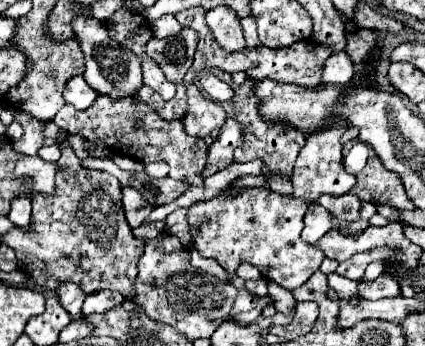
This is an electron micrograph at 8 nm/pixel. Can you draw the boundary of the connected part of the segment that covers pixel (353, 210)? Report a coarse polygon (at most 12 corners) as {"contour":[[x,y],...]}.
{"contour":[[355,194],[341,198],[321,196],[335,218],[359,220],[361,200]]}

